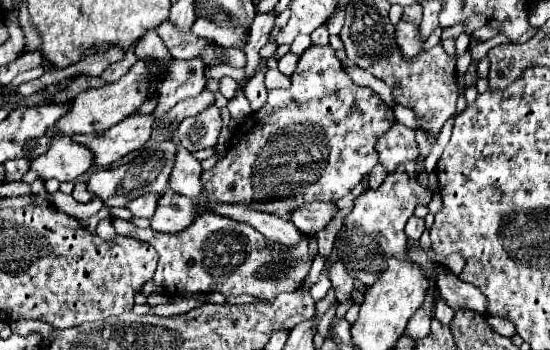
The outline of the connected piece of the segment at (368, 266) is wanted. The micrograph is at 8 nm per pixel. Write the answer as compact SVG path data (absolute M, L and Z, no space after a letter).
M397 168L395 172L391 172L385 182L377 188L377 190L369 190L365 194L361 194L355 200L355 206L351 210L351 214L345 218L345 232L343 236L337 240L337 250L339 256L343 256L343 262L347 264L349 270L355 270L355 276L361 284L365 286L373 286L377 282L377 278L381 276L381 256L397 256L397 260L405 260L409 258L409 246L407 246L407 236L405 236L405 224L407 220L413 216L413 210L417 204L429 204L431 200L431 192L427 188L423 188L417 180L409 178L405 168Z

